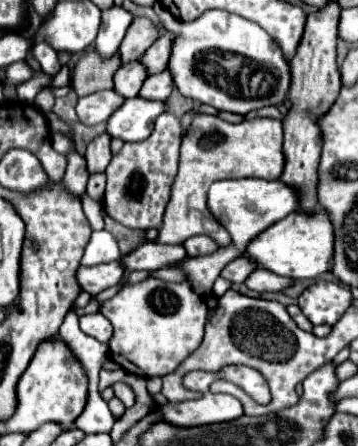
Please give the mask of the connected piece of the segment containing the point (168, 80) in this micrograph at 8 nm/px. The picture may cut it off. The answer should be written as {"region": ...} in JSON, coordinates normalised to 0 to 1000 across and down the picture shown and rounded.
{"region":[[[466,155],[439,168],[416,168],[416,177],[399,186],[399,195],[388,204],[388,217],[427,222],[427,226],[461,226],[478,213],[483,195],[489,195],[489,186],[483,186],[478,159]]]}

